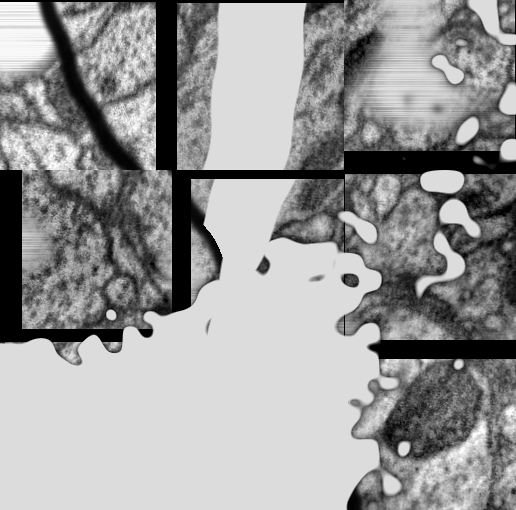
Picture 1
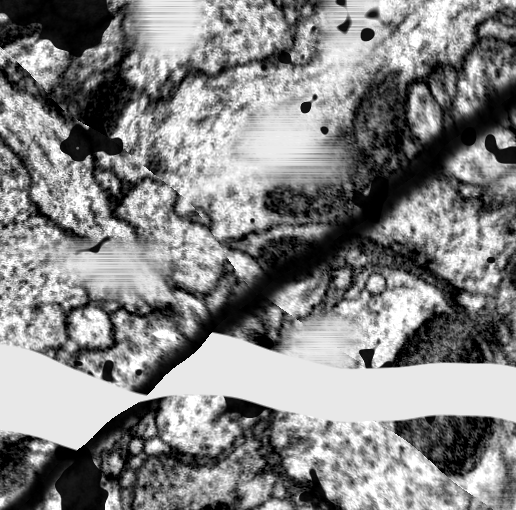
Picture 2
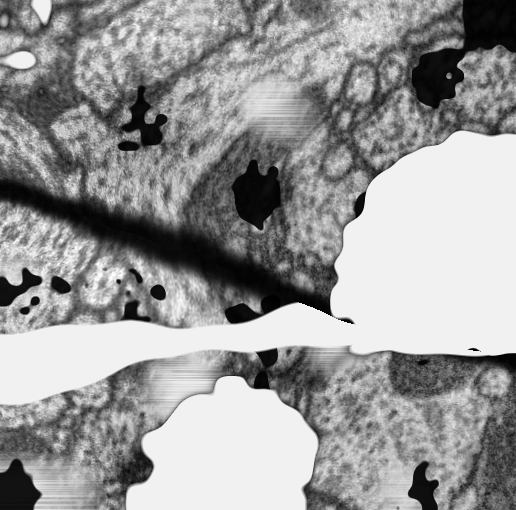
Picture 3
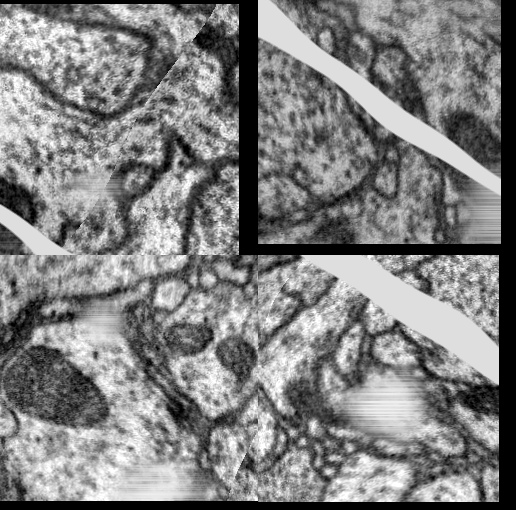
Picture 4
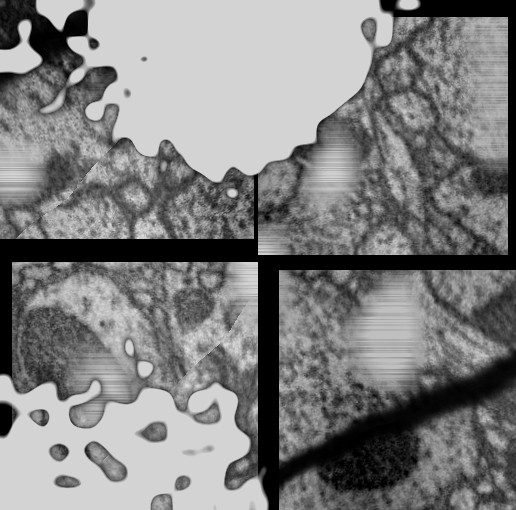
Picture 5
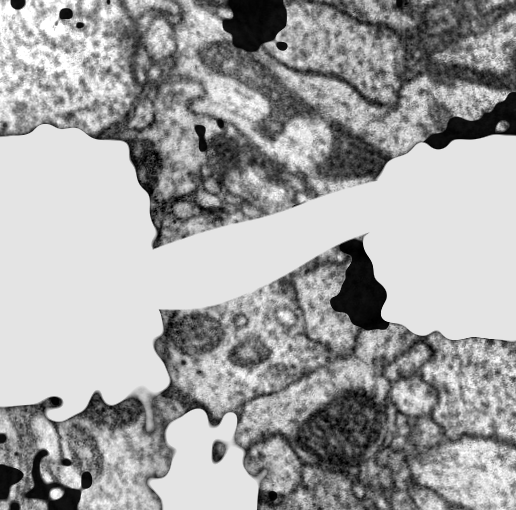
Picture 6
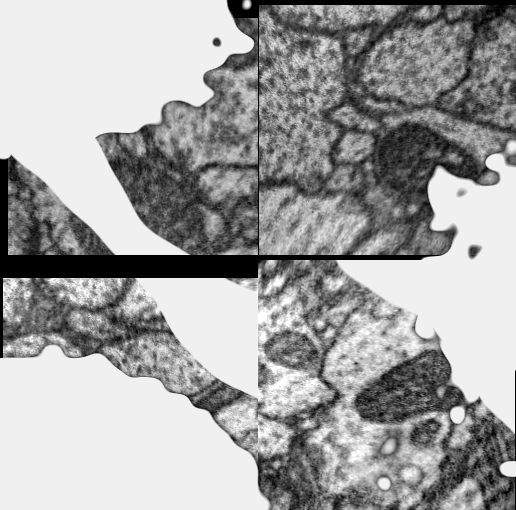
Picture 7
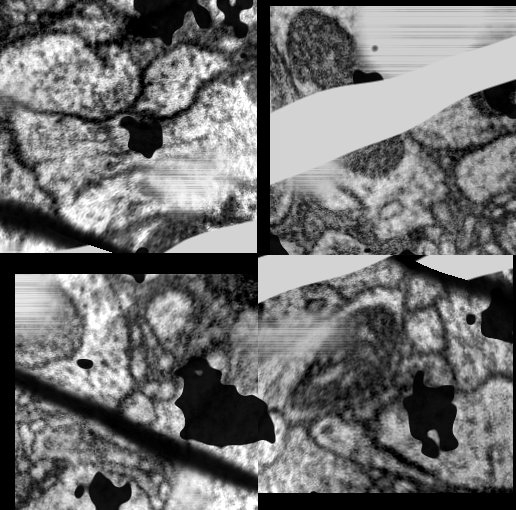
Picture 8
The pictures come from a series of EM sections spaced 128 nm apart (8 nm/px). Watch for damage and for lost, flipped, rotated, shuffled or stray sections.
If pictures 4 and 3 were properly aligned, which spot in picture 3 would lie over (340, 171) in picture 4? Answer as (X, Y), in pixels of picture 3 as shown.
(392, 151)

